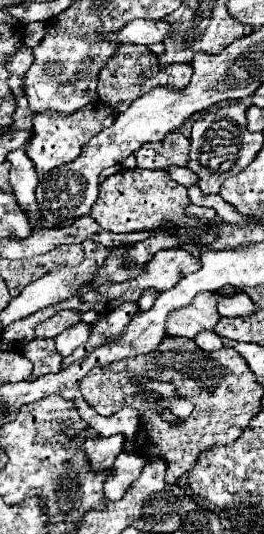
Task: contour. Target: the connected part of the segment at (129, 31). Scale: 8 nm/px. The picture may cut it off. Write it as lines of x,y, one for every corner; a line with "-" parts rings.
136,19
122,27
116,33
106,35
108,41
114,43
136,43
136,45
152,45
152,43
162,43
170,35
170,25
166,21
146,21
146,19

